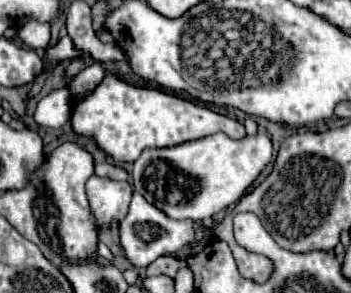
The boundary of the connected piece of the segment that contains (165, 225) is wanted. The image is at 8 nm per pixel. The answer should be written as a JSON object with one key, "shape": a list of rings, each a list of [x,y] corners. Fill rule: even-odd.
{"shape":[[[134,192],[128,214],[120,220],[120,246],[124,250],[124,256],[134,268],[146,268],[162,254],[174,254],[184,244],[194,240],[194,228],[192,220],[172,220],[164,216],[156,206],[144,200],[138,192]]]}

